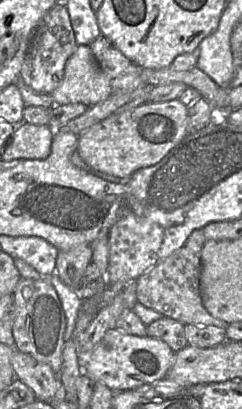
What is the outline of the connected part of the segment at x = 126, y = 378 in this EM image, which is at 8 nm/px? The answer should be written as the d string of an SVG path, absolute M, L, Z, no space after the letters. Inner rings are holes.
M109 329L96 347L82 361L82 370L94 382L100 381L114 392L134 390L165 379L175 361L175 352L164 341Z

